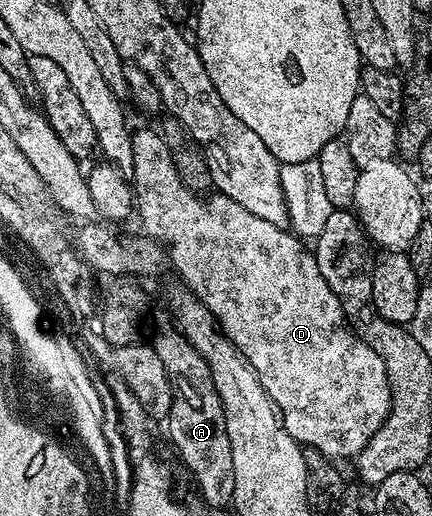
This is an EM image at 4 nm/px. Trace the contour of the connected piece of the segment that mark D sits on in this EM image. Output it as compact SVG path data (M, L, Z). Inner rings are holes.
M137 129L132 133L132 163L134 164L134 175L132 178L132 188L134 190L134 200L136 202L136 217L142 220L141 232L152 240L157 241L165 250L165 256L169 264L174 264L174 269L179 273L181 284L185 285L200 298L204 307L212 311L212 315L218 321L218 326L222 328L222 333L234 344L244 355L244 359L256 371L264 391L274 400L274 408L278 411L278 416L282 419L282 426L290 432L294 440L299 445L307 449L320 451L325 457L339 459L338 457L357 458L358 453L380 431L384 419L390 414L390 388L388 387L388 375L384 371L384 359L358 339L353 329L344 323L340 299L332 295L332 287L324 283L324 275L320 275L320 267L316 263L313 252L306 249L301 240L293 232L276 227L268 223L268 219L260 219L257 215L252 215L252 211L244 211L240 203L221 195L214 195L210 201L210 209L182 182L182 177L178 174L178 165L174 162L174 157L170 154L170 145L154 129Z

